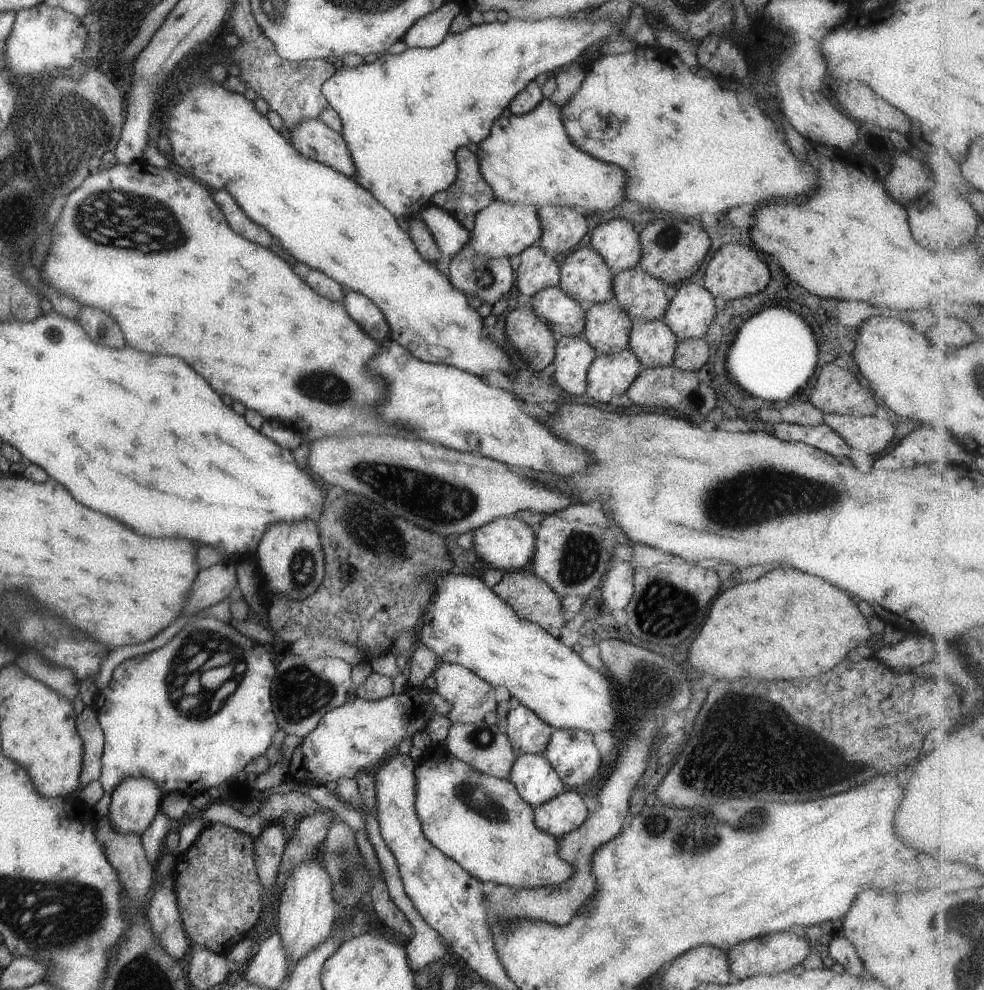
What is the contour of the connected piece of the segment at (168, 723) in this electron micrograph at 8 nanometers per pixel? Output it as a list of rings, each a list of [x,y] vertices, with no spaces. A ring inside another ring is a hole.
[[[213,617],[191,619],[167,644],[163,644],[161,648],[157,648],[153,652],[147,652],[147,654],[141,654],[141,656],[133,656],[123,660],[112,670],[109,684],[105,688],[97,690],[92,704],[104,736],[104,745],[100,758],[101,768],[98,778],[103,792],[110,793],[115,788],[115,785],[120,783],[120,780],[127,777],[147,777],[160,788],[163,795],[179,793],[184,795],[185,798],[190,799],[201,792],[206,793],[209,786],[217,787],[229,776],[237,774],[250,760],[262,755],[267,750],[267,747],[271,744],[273,733],[278,729],[270,703],[270,682],[275,669],[276,667],[273,665],[273,661],[269,658],[269,653],[265,651],[261,642],[258,643],[253,639],[241,635],[229,623],[219,621]],[[197,656],[201,660],[201,666],[195,666]],[[203,656],[211,656],[211,658],[207,658],[209,660],[209,670],[207,672],[203,672],[205,670],[205,664],[203,662],[207,662]]]

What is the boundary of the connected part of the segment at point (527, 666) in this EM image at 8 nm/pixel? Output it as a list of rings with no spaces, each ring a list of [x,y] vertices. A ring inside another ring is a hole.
[[[454,569],[449,571],[433,571],[426,572],[428,582],[430,583],[430,592],[428,601],[423,610],[424,627],[419,634],[421,644],[427,646],[433,654],[438,658],[439,662],[455,663],[463,666],[467,670],[474,672],[479,678],[488,682],[491,686],[505,686],[510,696],[517,698],[521,705],[526,706],[531,712],[534,712],[543,722],[546,722],[554,729],[577,729],[585,732],[605,732],[609,731],[615,712],[611,708],[610,697],[610,682],[609,678],[605,678],[601,671],[589,668],[587,664],[583,663],[581,657],[577,655],[571,647],[565,646],[559,638],[552,637],[547,634],[543,628],[535,623],[529,622],[524,618],[518,617],[516,612],[505,601],[500,599],[491,589],[485,587],[485,584],[479,577],[469,576],[465,573],[458,573]]]

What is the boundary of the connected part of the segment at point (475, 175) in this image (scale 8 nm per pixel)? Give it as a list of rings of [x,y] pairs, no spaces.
[[[459,147],[454,150],[454,159],[457,167],[455,180],[445,190],[436,192],[429,204],[444,210],[470,231],[475,213],[493,200],[493,191],[479,172],[475,153]]]

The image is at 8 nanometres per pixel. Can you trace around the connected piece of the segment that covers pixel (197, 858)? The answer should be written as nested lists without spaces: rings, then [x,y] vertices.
[[[213,823],[203,826],[185,852],[174,856],[176,907],[193,947],[225,954],[256,923],[262,906],[262,886],[254,863],[254,840],[251,835]]]

